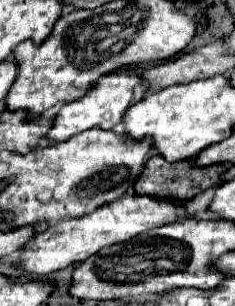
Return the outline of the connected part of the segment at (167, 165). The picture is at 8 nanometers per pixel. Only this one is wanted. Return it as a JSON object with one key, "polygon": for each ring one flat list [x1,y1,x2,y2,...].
{"polygon":[[153,154,147,162,145,162,145,170,141,174,141,178,137,178,135,182,135,192,137,194,145,194,145,196,153,196,153,198,175,198,175,200,191,200,197,194,205,192,207,188,217,186,217,178,219,174,215,172,215,164,211,166,197,166,193,160,179,160,179,162,167,162,163,156]]}

